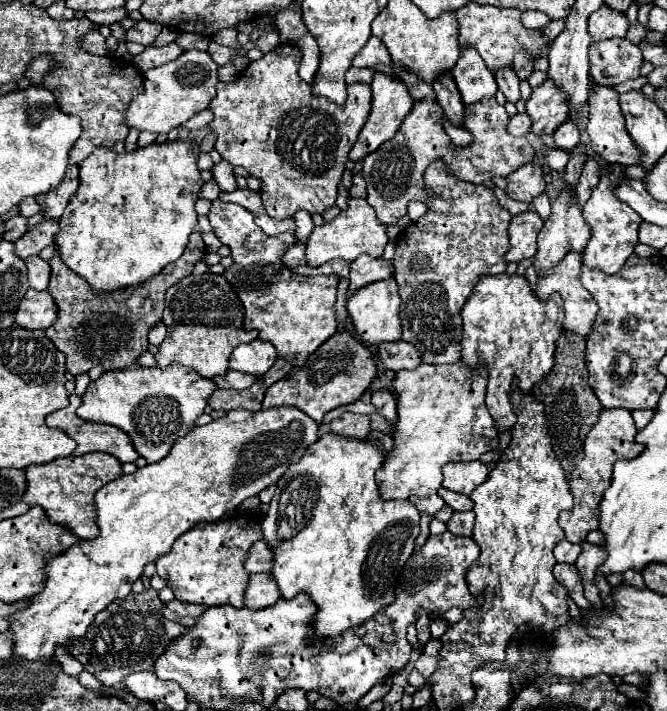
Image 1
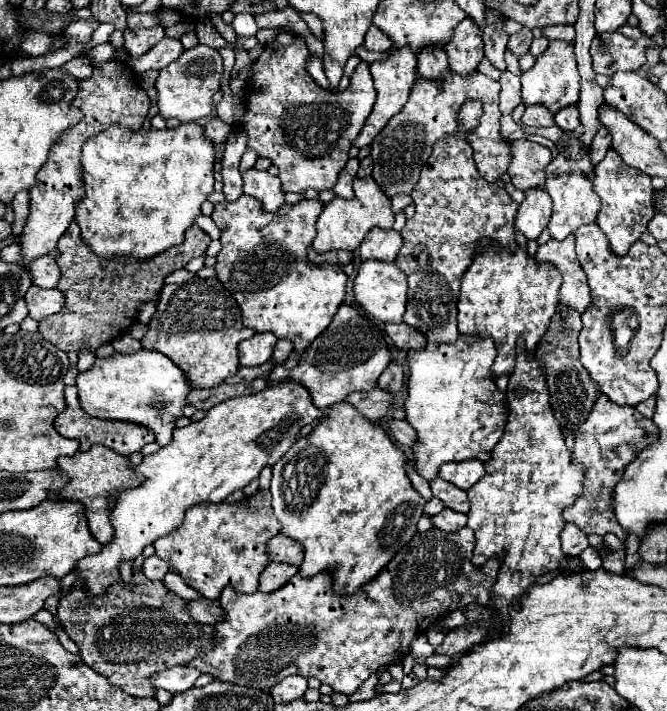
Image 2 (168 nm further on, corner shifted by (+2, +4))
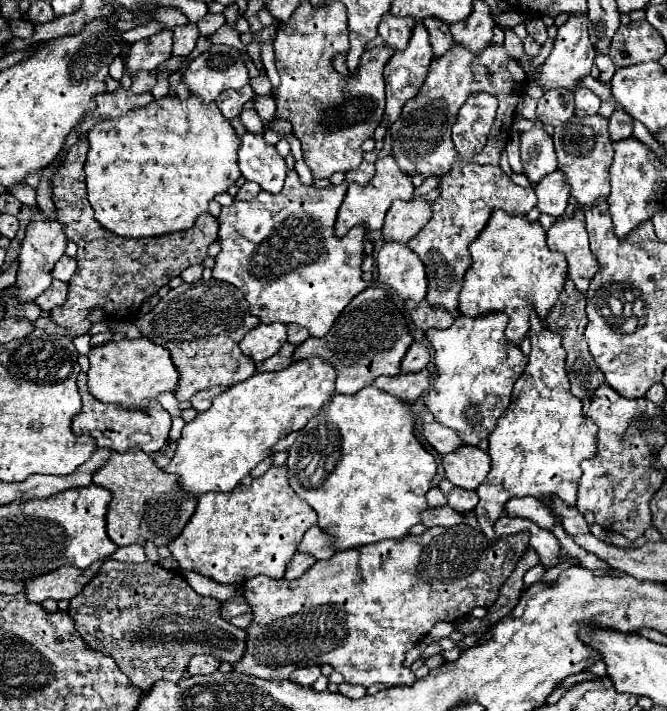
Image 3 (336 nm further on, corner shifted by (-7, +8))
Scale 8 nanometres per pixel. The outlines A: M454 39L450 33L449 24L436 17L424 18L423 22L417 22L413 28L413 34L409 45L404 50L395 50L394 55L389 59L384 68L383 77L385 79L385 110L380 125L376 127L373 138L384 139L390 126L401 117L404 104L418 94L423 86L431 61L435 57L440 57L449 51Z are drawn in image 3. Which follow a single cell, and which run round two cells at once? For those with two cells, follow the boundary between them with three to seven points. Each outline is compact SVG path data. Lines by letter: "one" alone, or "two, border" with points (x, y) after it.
A: two, border (423, 22), (422, 24), (428, 34), (429, 45), (435, 56)

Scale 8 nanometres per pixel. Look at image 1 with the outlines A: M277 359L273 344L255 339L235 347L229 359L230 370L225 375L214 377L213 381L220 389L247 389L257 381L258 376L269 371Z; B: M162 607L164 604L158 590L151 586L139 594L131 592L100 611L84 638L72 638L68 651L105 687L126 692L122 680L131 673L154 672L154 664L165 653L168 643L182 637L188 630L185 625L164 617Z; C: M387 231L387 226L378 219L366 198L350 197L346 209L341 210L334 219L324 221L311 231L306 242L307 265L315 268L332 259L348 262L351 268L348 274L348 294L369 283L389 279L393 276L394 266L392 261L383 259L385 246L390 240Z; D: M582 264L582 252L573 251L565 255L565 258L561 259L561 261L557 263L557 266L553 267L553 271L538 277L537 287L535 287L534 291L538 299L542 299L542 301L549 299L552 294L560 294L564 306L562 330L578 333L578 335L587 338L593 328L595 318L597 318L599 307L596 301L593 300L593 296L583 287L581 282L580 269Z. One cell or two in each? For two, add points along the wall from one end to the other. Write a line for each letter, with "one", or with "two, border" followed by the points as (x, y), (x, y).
A: two, border (230, 370), (240, 370), (257, 376)
B: one
C: two, border (382, 256), (373, 257), (368, 253), (362, 253), (350, 264)
D: one

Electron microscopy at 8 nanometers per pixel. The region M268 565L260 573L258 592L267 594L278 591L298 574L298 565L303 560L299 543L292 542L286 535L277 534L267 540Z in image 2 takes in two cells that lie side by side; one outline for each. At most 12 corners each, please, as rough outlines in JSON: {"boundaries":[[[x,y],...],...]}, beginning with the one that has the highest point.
{"boundaries":[[[280,534],[267,540],[270,563],[298,566],[299,543]],[[270,563],[260,573],[258,592],[278,591],[298,566]]]}

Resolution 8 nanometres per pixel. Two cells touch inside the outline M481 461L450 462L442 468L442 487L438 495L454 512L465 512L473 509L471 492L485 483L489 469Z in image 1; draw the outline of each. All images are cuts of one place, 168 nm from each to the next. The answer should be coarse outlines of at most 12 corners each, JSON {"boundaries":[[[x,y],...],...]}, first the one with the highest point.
{"boundaries":[[[481,461],[450,462],[442,487],[470,496],[488,479]],[[439,488],[438,495],[454,512],[473,509],[470,496]]]}

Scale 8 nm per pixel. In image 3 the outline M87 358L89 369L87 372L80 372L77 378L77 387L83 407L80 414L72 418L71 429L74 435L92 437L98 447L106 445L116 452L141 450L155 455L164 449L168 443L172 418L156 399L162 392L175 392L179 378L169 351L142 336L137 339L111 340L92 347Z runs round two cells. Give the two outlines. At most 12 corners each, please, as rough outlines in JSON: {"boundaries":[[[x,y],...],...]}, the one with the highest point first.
{"boundaries":[[[147,337],[102,343],[88,391],[139,409],[175,392],[169,351]],[[77,387],[82,411],[74,435],[116,452],[155,455],[168,443],[172,418],[159,401],[133,409],[105,404]]]}

